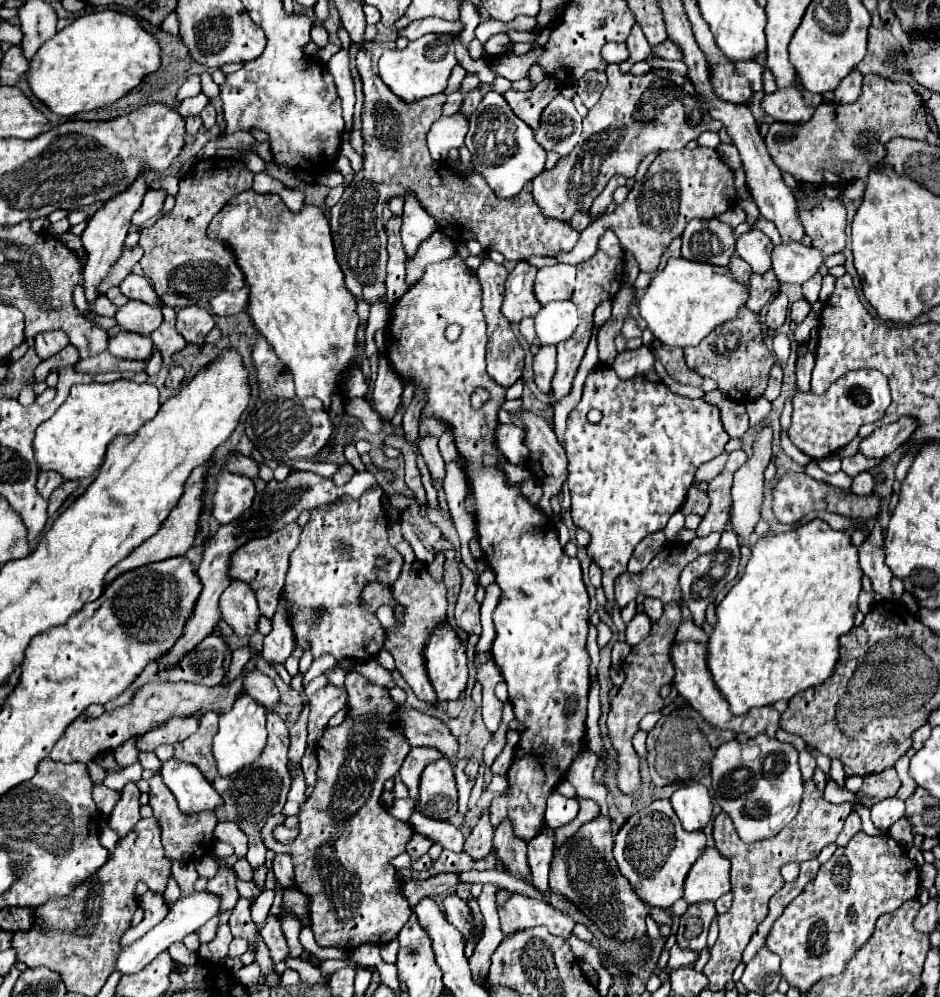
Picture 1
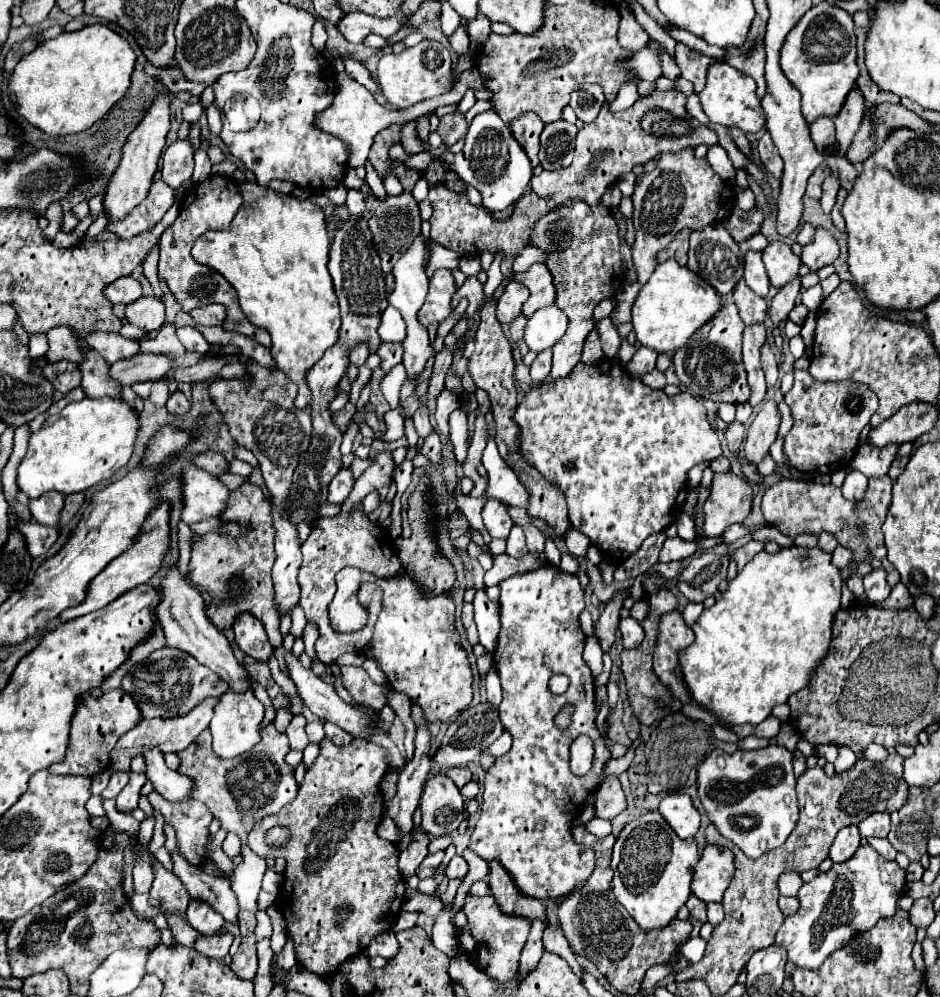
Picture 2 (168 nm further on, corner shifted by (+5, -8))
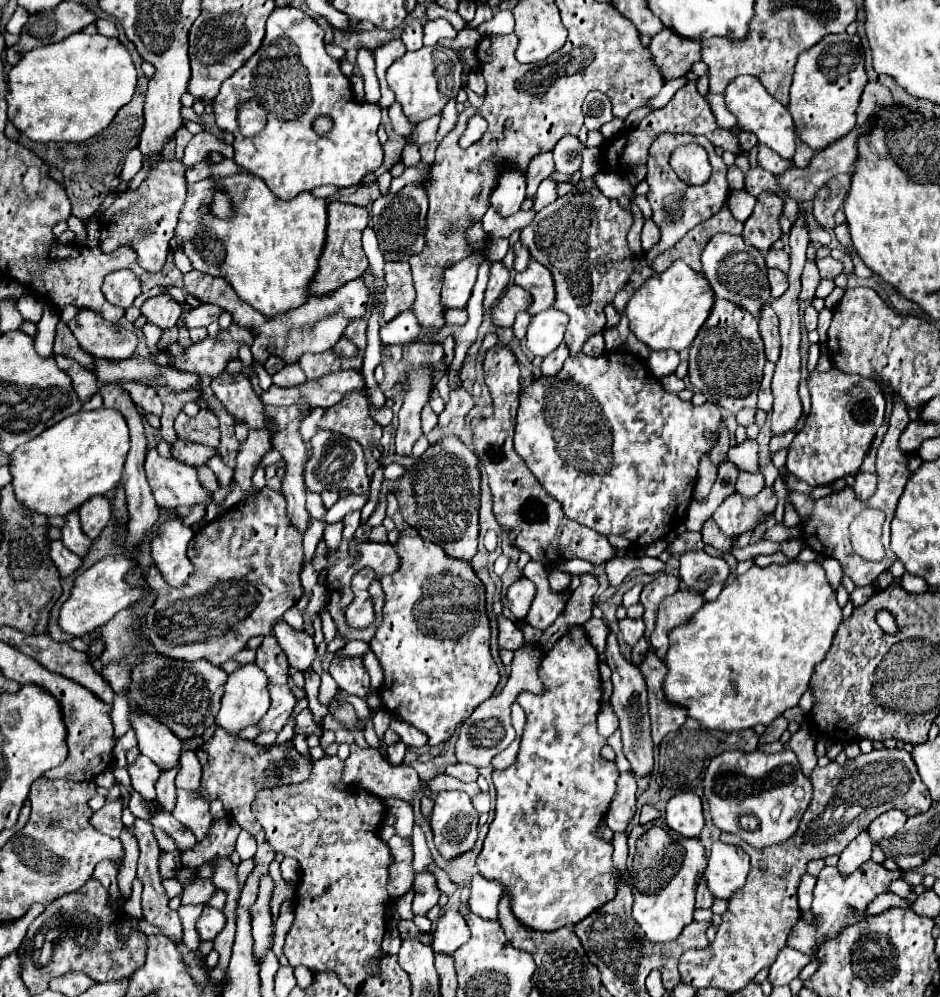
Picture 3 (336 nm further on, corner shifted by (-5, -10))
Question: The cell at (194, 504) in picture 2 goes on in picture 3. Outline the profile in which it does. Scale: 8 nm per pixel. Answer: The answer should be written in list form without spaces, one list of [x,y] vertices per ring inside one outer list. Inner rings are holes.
[[[155,448],[147,454],[145,472],[159,506],[193,508],[213,502],[213,494],[197,480],[197,468],[175,458],[163,458]]]

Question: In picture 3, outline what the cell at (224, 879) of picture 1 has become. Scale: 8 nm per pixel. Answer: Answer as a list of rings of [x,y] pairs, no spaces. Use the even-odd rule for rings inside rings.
[[[203,906],[203,912],[197,920],[197,932],[201,940],[213,940],[225,926],[225,914],[213,906]]]

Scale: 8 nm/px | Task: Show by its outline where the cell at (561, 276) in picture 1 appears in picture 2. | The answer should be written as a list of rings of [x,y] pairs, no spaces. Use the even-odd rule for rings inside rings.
[[[533,264],[527,272],[523,274],[515,274],[513,280],[525,284],[531,292],[531,296],[527,298],[527,302],[523,304],[523,314],[529,318],[537,308],[545,308],[549,304],[553,304],[555,298],[555,290],[553,290],[553,278],[549,274],[549,270],[543,264]]]

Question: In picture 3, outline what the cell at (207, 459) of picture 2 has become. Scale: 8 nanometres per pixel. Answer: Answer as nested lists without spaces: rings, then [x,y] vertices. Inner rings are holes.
[[[175,440],[171,444],[171,456],[175,460],[181,458],[181,462],[185,464],[191,464],[191,466],[205,466],[207,460],[211,460],[213,456],[217,454],[215,448],[211,446],[203,446],[203,444],[195,444],[195,442],[189,442],[189,440]]]

